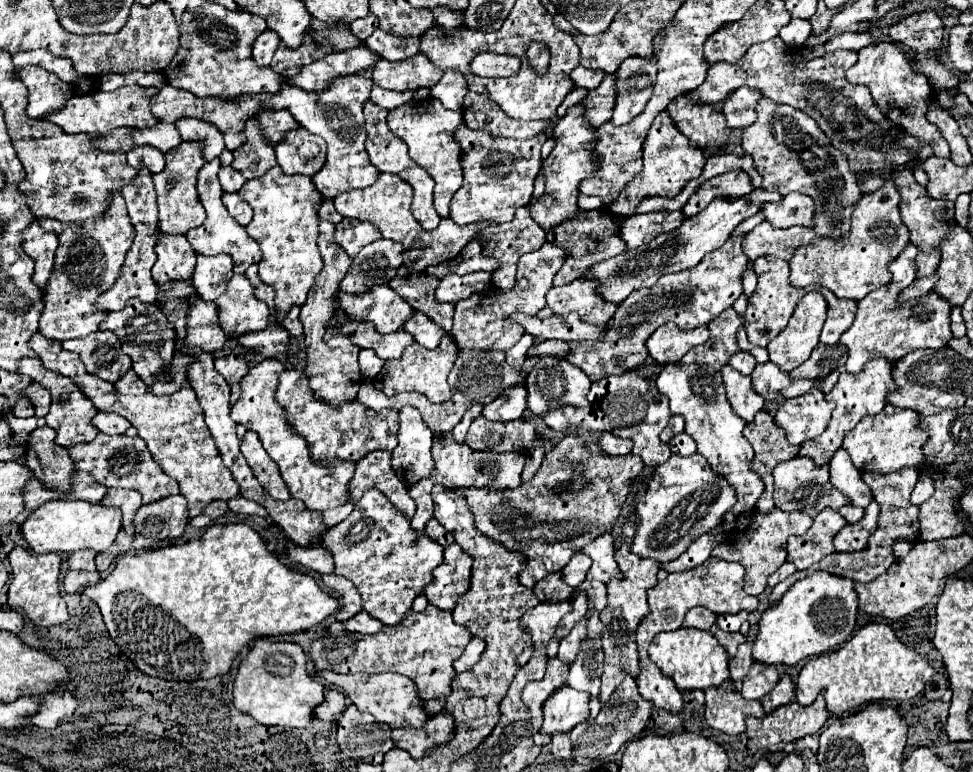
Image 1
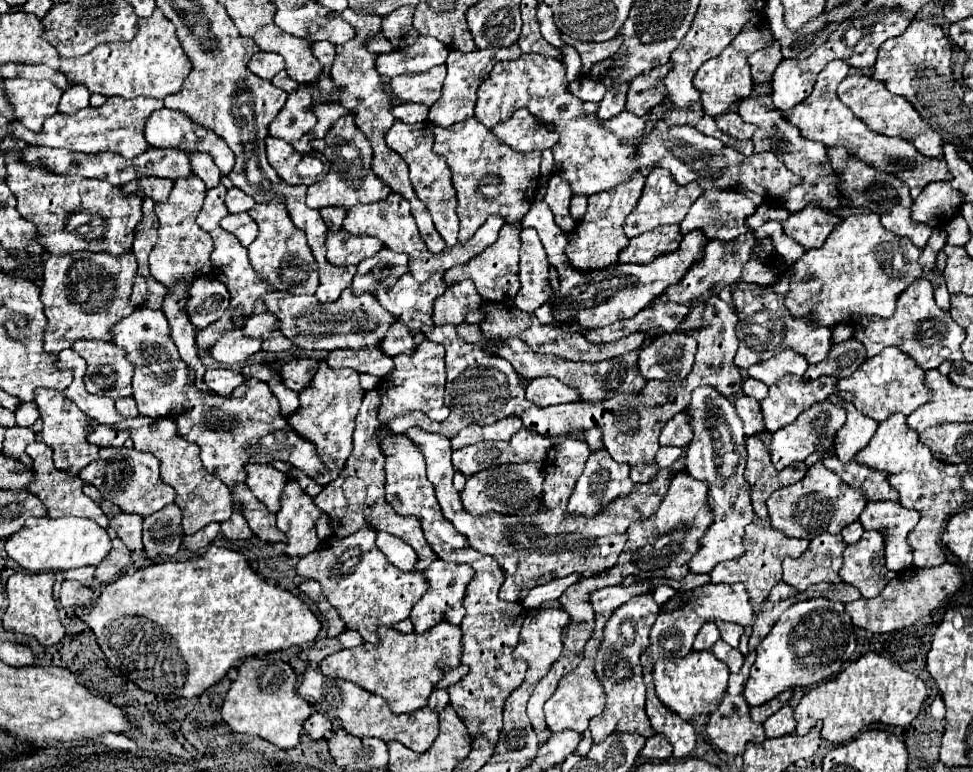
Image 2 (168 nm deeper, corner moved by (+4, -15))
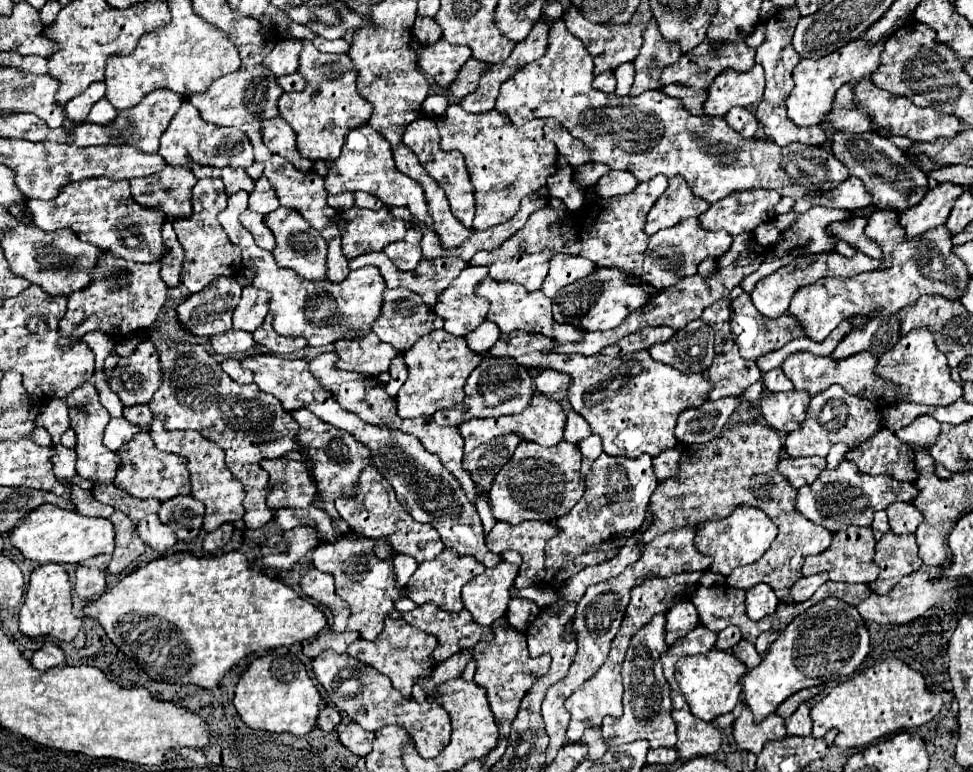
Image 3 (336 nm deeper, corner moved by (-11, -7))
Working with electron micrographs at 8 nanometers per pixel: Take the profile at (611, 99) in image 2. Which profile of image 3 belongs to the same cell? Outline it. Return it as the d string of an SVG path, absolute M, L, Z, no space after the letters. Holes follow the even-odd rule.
M654 21L648 23L648 27L644 29L644 43L640 49L640 55L634 59L634 67L636 67L636 75L634 75L634 83L630 89L630 95L636 97L644 91L656 89L658 87L658 77L660 71L666 65L676 63L676 59L680 59L682 51L676 43L668 43Z

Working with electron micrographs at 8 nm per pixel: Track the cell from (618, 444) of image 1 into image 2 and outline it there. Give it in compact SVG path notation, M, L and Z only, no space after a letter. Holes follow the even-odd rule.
M597 451L597 455L591 455L589 461L585 463L585 469L581 473L581 477L577 479L575 491L569 497L567 503L567 515L599 515L609 503L613 503L619 497L625 497L633 491L635 483L629 477L629 465L627 463L617 463L611 459L611 455L607 451Z

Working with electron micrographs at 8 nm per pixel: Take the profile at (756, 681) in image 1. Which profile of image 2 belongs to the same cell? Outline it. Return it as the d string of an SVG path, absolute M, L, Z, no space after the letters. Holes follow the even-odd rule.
M785 691L777 699L773 699L773 703L765 703L765 707L751 707L751 719L757 723L763 723L767 717L779 711L791 697L793 697L793 691Z

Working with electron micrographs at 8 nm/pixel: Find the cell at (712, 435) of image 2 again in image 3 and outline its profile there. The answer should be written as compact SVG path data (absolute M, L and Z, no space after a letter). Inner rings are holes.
M738 505L728 517L704 523L704 527L698 529L696 549L712 557L710 571L722 573L724 577L728 577L736 567L748 565L760 559L768 551L772 541L776 539L776 533L778 533L776 525L760 509L750 507L750 505Z

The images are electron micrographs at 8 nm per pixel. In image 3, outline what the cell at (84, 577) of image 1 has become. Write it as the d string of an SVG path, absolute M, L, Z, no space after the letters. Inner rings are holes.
M78 567L74 591L82 599L94 599L106 591L104 573L94 567Z

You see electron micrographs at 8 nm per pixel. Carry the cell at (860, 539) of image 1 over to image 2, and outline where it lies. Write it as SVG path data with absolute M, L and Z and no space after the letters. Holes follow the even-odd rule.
M865 531L861 541L847 545L843 559L839 575L845 583L857 587L865 599L877 597L895 577L893 571L885 569L883 537L877 531Z

